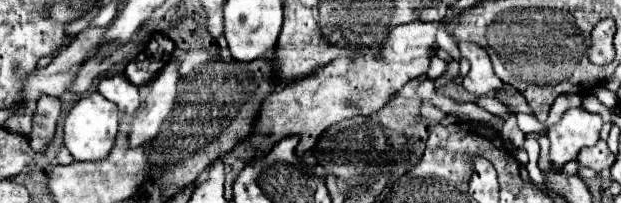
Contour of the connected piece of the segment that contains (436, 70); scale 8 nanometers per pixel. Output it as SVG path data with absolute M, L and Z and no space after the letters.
M433 56L433 58L431 58L431 64L429 64L429 68L427 68L427 76L429 76L431 80L435 80L437 76L441 76L441 74L445 72L445 68L447 68L447 62L441 60L441 58L437 58L437 56Z

